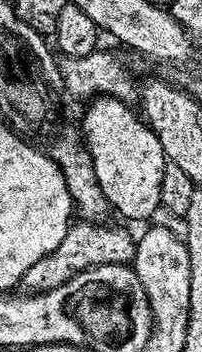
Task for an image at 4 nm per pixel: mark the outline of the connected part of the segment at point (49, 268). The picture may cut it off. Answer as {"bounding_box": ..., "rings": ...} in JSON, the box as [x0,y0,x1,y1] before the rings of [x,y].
{"bounding_box":[21,222,136,293],"rings":[[[72,222],[71,228],[65,233],[61,245],[53,249],[53,253],[45,253],[37,265],[25,272],[21,284],[22,290],[27,293],[57,289],[57,285],[65,285],[77,273],[85,273],[85,269],[93,269],[97,265],[110,263],[130,264],[135,255],[136,236],[130,235],[123,227],[106,227],[106,222]]]}

